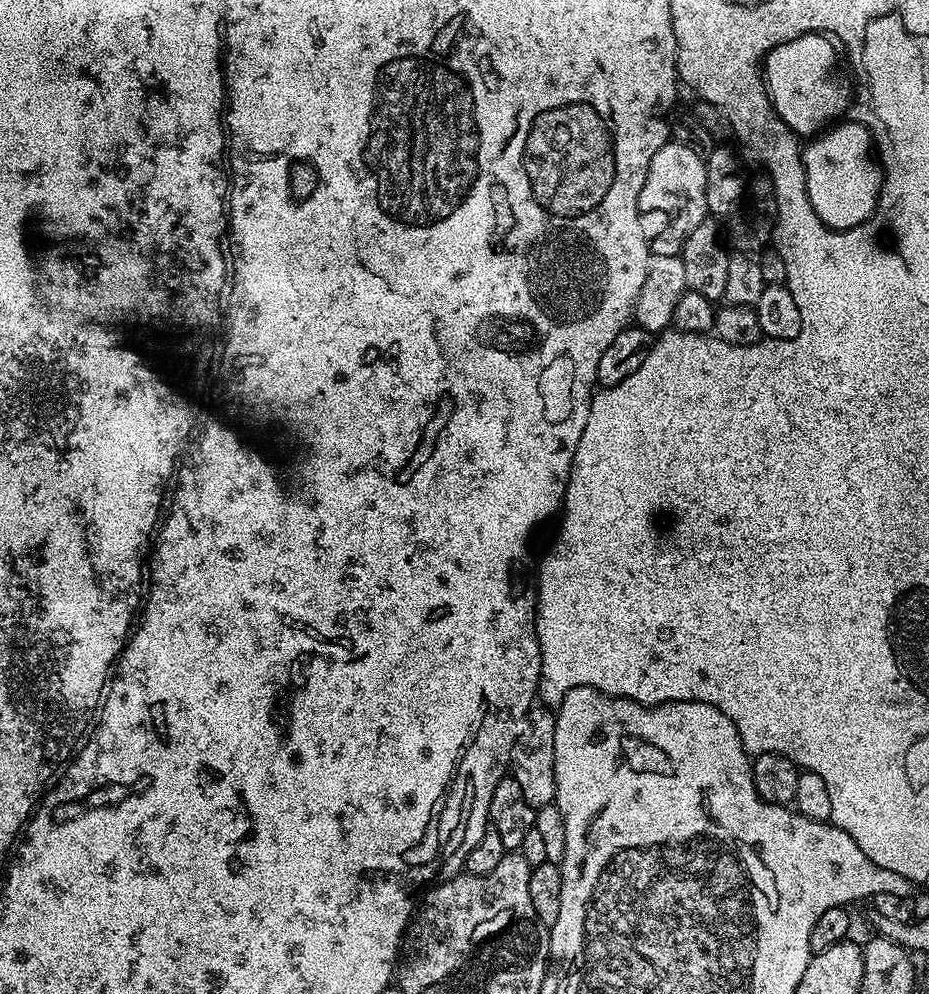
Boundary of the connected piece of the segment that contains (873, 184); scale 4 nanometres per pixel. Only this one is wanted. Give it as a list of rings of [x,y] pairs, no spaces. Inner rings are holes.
[[[858,120],[846,121],[841,121],[840,127],[811,139],[811,143],[801,151],[807,196],[824,224],[835,230],[850,229],[868,220],[876,211],[883,188],[884,172],[874,159],[874,141],[870,130]]]

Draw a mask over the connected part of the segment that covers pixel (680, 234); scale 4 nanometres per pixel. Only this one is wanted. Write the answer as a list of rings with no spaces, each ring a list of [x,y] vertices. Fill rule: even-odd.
[[[669,142],[654,154],[650,162],[650,170],[646,174],[646,182],[640,195],[640,211],[661,212],[668,221],[664,229],[650,240],[652,256],[679,256],[686,238],[709,215],[706,204],[706,164],[705,157],[696,153],[688,144]]]

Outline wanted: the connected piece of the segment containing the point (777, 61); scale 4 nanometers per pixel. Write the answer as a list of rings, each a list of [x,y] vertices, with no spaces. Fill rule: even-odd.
[[[811,32],[780,43],[765,56],[762,74],[772,106],[779,114],[780,120],[795,135],[815,135],[834,118],[843,117],[842,114],[848,108],[850,96],[834,74],[836,51],[838,50],[835,43],[827,36]]]

